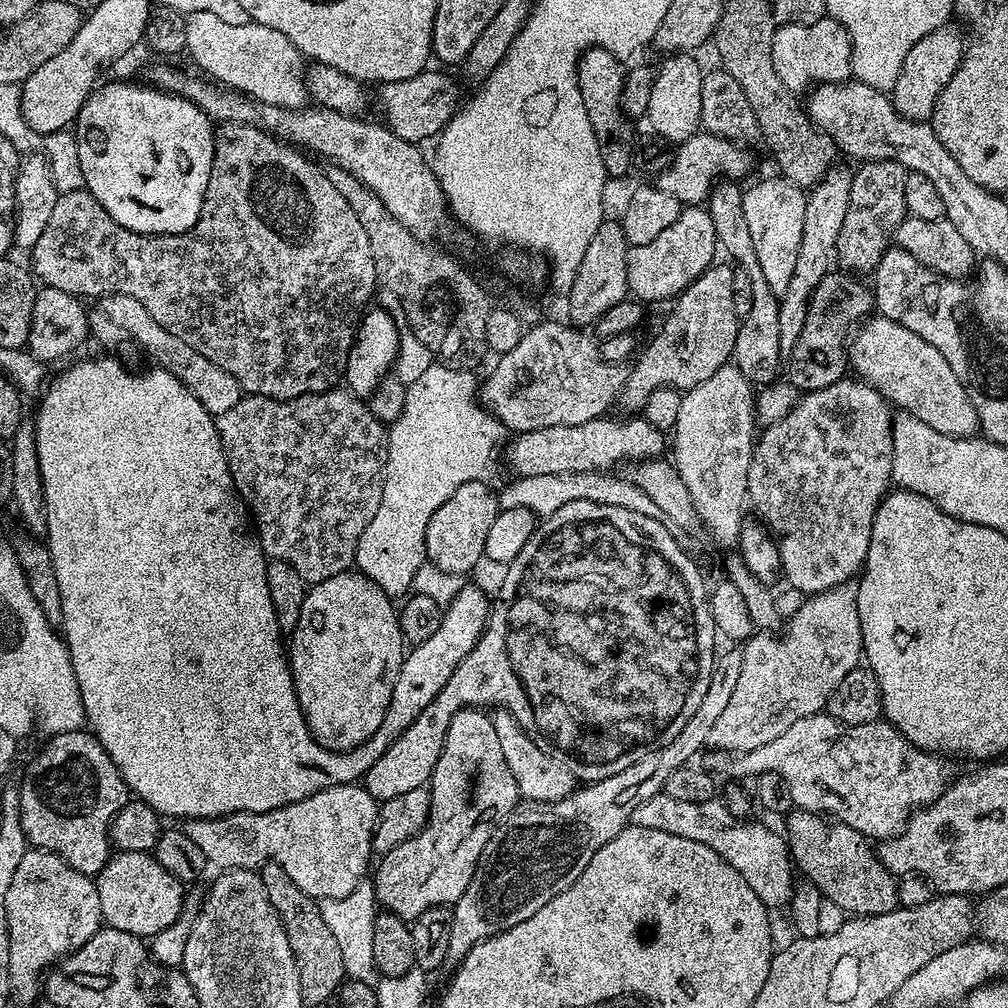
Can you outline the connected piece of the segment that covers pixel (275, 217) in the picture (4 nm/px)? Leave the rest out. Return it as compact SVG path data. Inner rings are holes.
M220 124L215 133L210 182L206 186L198 222L194 222L190 230L169 236L148 236L145 232L135 232L114 222L114 218L110 218L108 211L88 191L61 192L54 202L54 214L50 222L46 222L46 230L42 230L38 242L34 242L30 250L33 268L31 271L41 285L66 290L77 298L85 298L84 296L103 298L113 296L115 292L130 294L130 298L138 298L138 302L146 306L150 318L154 318L154 322L158 322L162 330L170 330L174 338L182 338L182 342L198 350L202 358L234 374L234 378L245 393L269 396L275 400L293 400L308 392L328 392L341 383L352 342L356 338L356 325L360 323L361 316L369 307L368 299L371 296L373 299L378 288L376 263L370 250L370 242L366 238L366 230L362 230L362 222L358 222L358 217L354 210L350 210L346 198L342 198L342 194L334 190L327 171L323 167L320 169L314 164L308 164L309 157L303 151L273 136L271 132L257 128L255 124Z

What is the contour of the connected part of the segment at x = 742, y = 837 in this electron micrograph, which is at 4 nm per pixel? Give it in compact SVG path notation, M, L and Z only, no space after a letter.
M663 791L642 802L642 806L638 806L632 815L632 824L646 830L666 830L666 834L678 834L678 838L690 838L694 842L702 842L702 846L710 846L714 854L730 862L730 866L734 866L734 870L750 882L750 890L758 894L763 904L772 910L783 909L791 900L794 889L792 857L785 837L779 831L771 832L766 825L755 824L754 821L730 814L728 807L716 798L706 802L681 802Z

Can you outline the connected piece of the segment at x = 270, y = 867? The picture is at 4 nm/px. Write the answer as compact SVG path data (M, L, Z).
M267 863L259 869L262 886L266 886L266 894L278 910L278 918L286 930L286 938L290 938L290 950L294 950L294 958L298 966L298 982L302 986L302 998L305 1005L324 1004L335 997L346 980L343 968L341 947L334 938L334 933L326 926L320 913L320 905L313 897L298 890L290 874L282 870L282 866Z

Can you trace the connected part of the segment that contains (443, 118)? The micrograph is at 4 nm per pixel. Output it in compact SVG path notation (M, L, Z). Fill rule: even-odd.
M432 71L419 72L414 74L414 78L386 82L379 85L374 92L374 100L376 96L377 102L380 103L380 112L384 115L383 123L394 134L398 134L398 138L414 145L419 145L420 140L431 141L439 137L456 115L461 103L459 86L446 73Z

